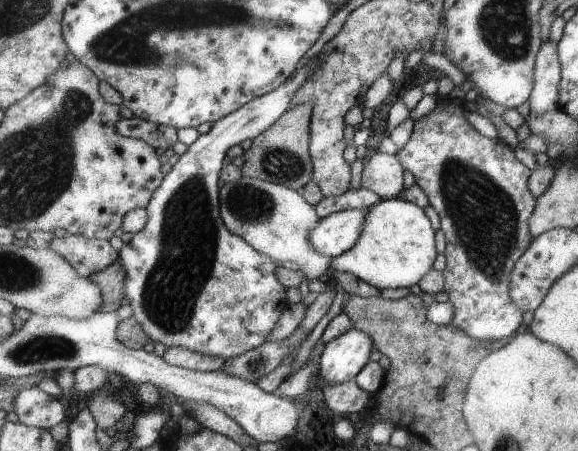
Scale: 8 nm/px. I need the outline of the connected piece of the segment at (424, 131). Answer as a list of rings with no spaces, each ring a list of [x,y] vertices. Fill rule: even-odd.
[[[441,98],[439,106],[430,115],[415,121],[412,139],[397,153],[406,170],[414,175],[418,184],[430,198],[440,217],[440,228],[446,237],[445,291],[454,304],[454,325],[468,335],[482,341],[512,338],[523,330],[524,312],[510,295],[511,275],[517,261],[529,250],[534,237],[529,219],[537,206],[537,198],[530,191],[533,171],[528,169],[514,153],[514,148],[500,138],[482,135],[460,112],[471,106],[454,105]]]

